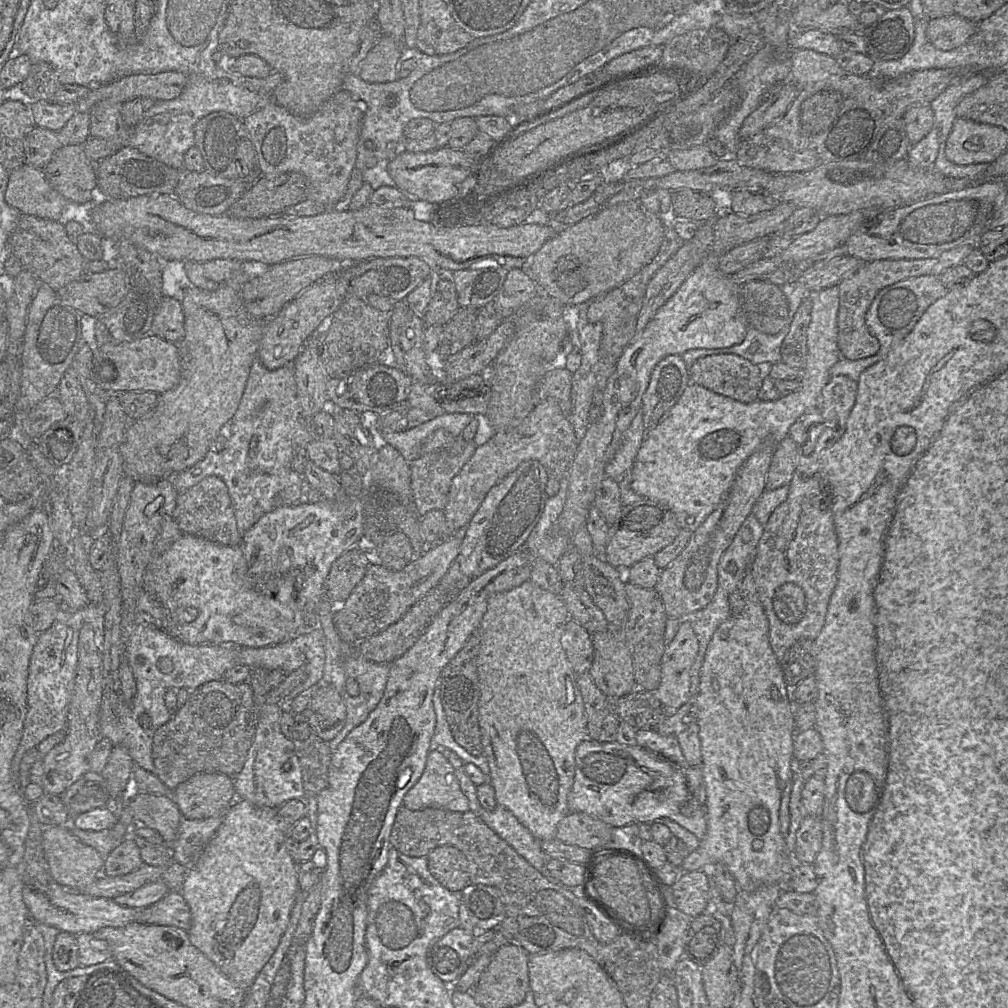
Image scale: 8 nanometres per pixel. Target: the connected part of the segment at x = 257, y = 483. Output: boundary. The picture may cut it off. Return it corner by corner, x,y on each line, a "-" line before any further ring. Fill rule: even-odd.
256,355
248,375
238,409
228,425
229,440
222,451
209,450
206,456
192,467
172,474
169,479
178,495
196,485
207,476
220,477
226,484
235,511
237,528
242,535
263,515
280,506
292,506
303,502
301,493
305,481
304,471
308,460
307,446
313,440
306,426
297,397
293,362
276,370
268,370

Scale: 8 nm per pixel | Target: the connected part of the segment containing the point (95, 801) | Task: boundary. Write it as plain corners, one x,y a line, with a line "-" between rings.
88,771
69,786
59,797
71,818
99,807
110,799
107,784
101,773

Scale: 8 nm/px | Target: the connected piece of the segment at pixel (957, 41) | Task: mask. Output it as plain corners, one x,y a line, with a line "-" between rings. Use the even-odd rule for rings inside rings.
952,14
929,21
927,38
935,48
949,51
967,43
976,33
977,26
978,23

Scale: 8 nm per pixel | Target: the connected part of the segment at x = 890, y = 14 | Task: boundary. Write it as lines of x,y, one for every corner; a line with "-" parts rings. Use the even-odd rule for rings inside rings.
908,7
887,10
872,25
863,29
867,54
873,59
897,60
911,48
915,39
915,17

